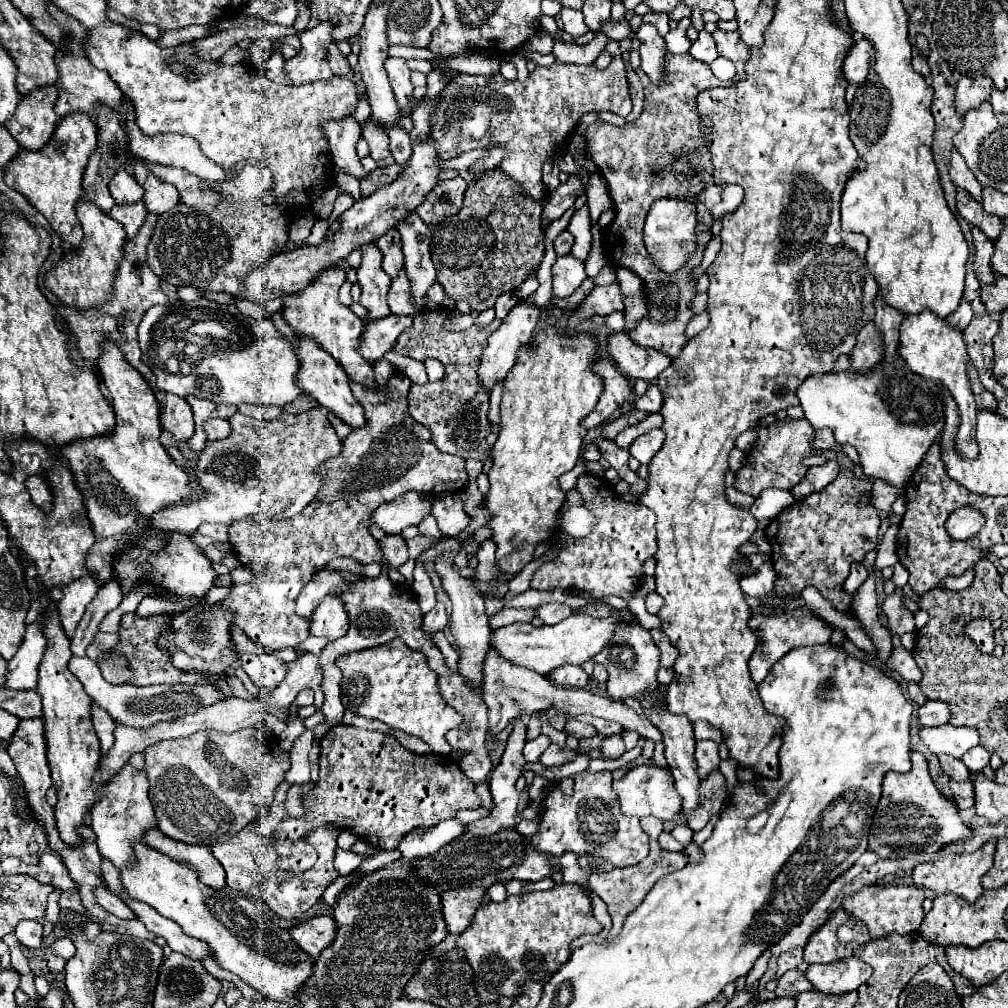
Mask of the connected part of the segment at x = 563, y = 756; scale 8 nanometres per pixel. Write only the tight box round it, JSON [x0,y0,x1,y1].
[540,744,576,766]

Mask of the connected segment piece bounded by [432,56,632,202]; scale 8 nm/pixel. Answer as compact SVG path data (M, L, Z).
M614 56L612 64L606 70L598 70L594 64L590 66L576 66L576 64L562 64L554 62L548 68L538 66L530 72L528 80L504 80L500 74L492 78L484 76L470 76L462 74L454 84L448 84L436 102L436 112L432 114L432 128L434 140L438 140L438 154L444 160L452 160L468 150L486 148L486 144L504 144L508 154L504 156L500 168L518 182L522 192L536 196L536 200L543 202L546 198L545 186L542 182L542 162L556 156L562 146L567 144L567 138L575 130L574 126L580 122L580 116L598 108L606 108L606 112L614 112L618 116L628 116L632 112L632 100L628 92L628 80L622 56Z

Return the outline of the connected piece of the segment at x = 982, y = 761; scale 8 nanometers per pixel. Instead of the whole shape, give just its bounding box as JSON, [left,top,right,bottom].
[962,746,990,772]

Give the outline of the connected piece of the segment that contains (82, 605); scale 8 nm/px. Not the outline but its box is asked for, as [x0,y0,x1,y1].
[58,576,98,636]

